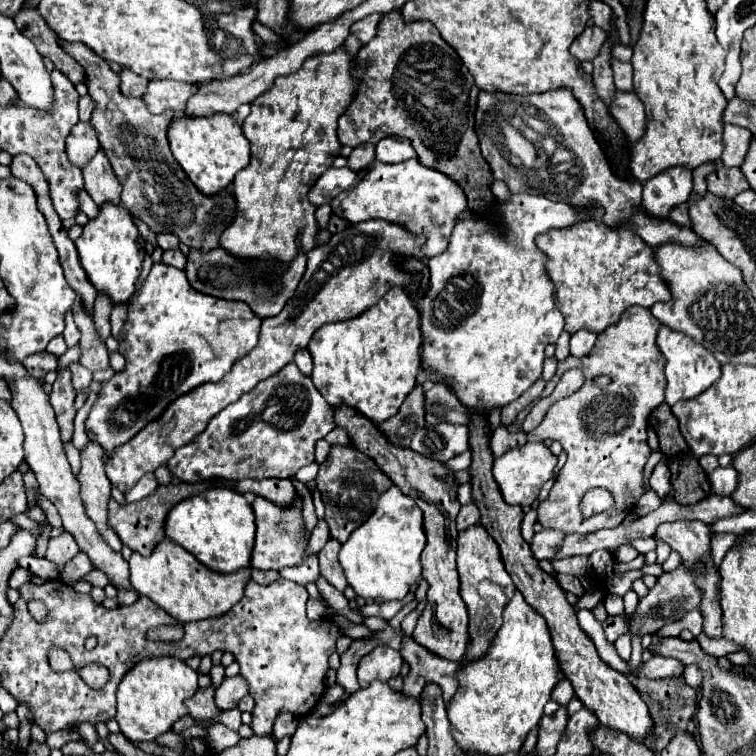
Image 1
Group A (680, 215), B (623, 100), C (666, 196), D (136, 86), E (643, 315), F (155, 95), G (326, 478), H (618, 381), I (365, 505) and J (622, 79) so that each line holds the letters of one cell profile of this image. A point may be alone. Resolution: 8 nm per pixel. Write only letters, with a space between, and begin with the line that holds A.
A
B
C
D
E H
F
G I
J

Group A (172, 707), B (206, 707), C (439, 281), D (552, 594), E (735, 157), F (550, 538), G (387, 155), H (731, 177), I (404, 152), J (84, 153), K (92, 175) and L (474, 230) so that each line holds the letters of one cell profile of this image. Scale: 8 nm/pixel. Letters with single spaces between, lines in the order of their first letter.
A
B
C L
D
E
F
G I
H
J
K

